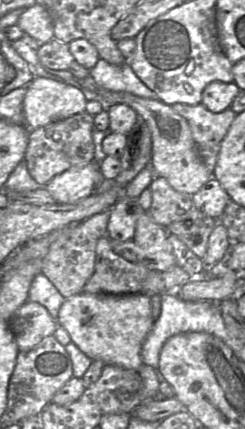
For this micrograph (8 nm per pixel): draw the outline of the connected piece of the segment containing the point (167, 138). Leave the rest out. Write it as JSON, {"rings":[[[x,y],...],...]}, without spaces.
{"rings":[[[97,83],[94,92],[98,95],[98,100],[101,100],[105,105],[126,104],[130,106],[135,110],[137,115],[146,122],[152,135],[152,157],[150,164],[154,171],[154,175],[164,178],[173,189],[192,196],[213,177],[213,173],[209,172],[199,156],[187,120],[176,113],[170,105],[162,102],[158,98],[139,97],[125,91],[110,91],[99,86]]]}

